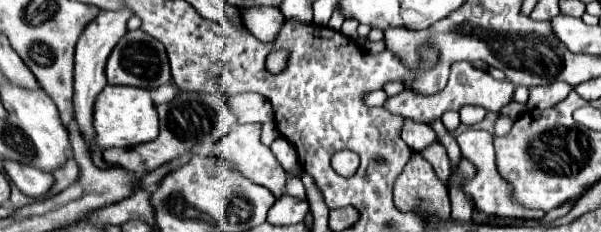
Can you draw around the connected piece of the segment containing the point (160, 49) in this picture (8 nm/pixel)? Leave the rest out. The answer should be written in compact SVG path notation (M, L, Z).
M141 29L129 31L115 45L115 49L109 55L105 73L107 73L107 81L111 85L131 85L131 87L141 87L141 89L155 89L155 87L161 87L171 81L171 71L169 71L165 47L157 39L143 33Z

